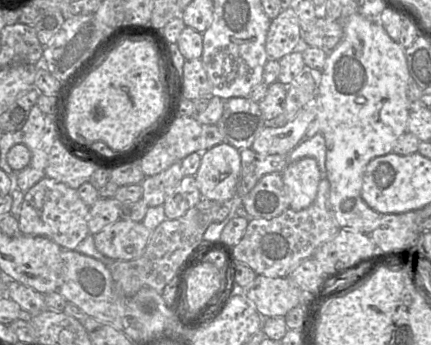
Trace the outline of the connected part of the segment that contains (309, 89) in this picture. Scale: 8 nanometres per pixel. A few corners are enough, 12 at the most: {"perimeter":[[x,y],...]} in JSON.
{"perimeter":[[305,68],[287,86],[283,111],[283,127],[318,96],[322,71]]}

